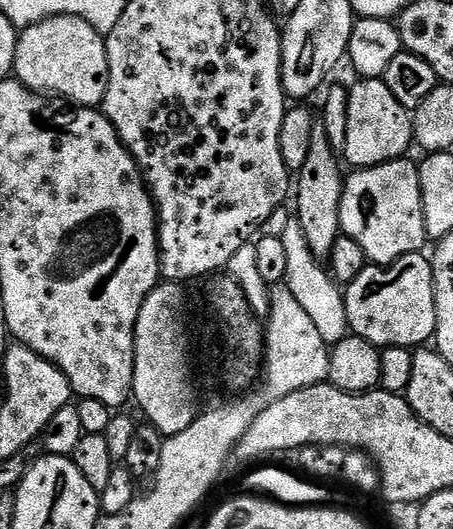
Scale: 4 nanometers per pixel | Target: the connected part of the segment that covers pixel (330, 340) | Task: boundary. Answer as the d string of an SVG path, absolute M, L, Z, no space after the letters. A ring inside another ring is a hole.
M291 222L281 237L288 257L288 270L284 281L288 290L292 290L296 302L300 302L300 306L308 314L308 318L312 318L316 330L320 330L323 345L333 346L340 343L350 332L343 289L334 283L334 277L315 259L309 248L308 238L305 237L304 230L301 229L299 223Z

